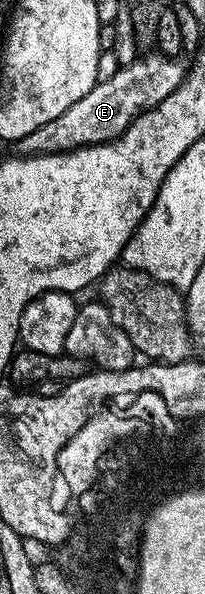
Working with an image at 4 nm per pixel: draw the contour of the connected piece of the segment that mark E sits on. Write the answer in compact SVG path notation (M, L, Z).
M157 51L138 55L134 62L119 67L112 78L94 85L84 99L76 99L64 115L56 115L52 123L44 123L44 127L20 139L16 143L17 152L22 155L66 153L83 145L102 145L106 141L114 141L139 115L164 103L164 99L180 87L187 70L182 63L177 57L166 57Z

